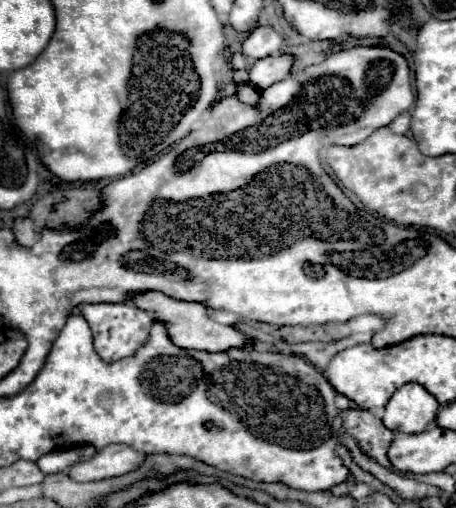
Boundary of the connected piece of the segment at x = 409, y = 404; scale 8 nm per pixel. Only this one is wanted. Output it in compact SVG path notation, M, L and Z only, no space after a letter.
M417 382L403 384L385 406L385 426L393 428L393 432L419 434L425 432L429 424L435 422L439 412L437 398L427 392L425 386Z

